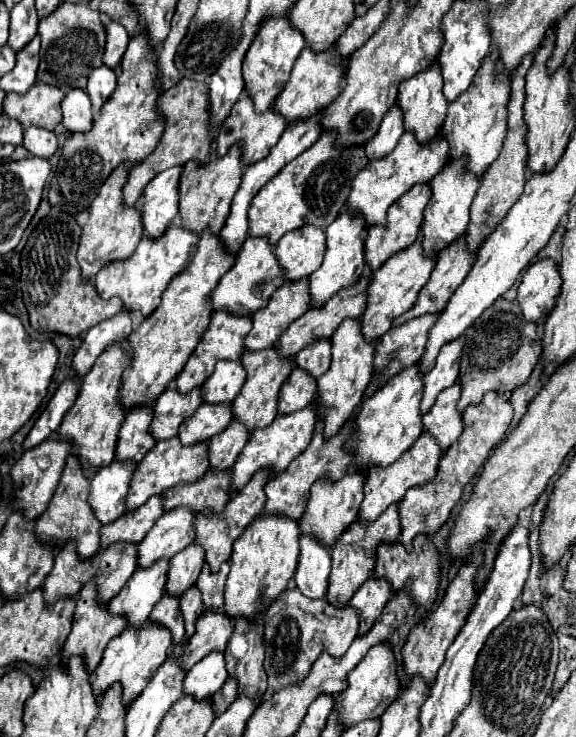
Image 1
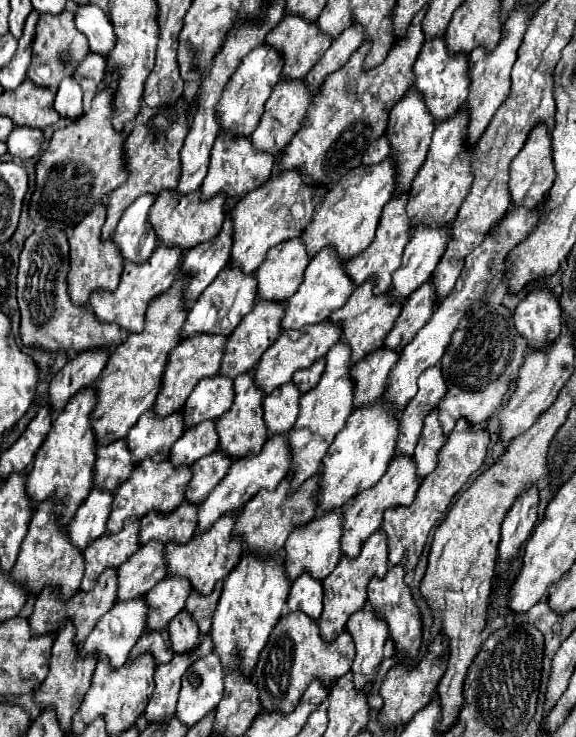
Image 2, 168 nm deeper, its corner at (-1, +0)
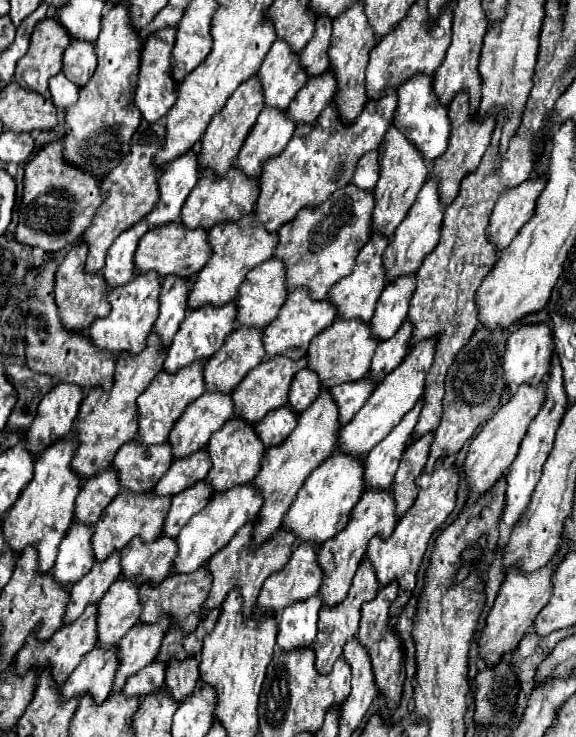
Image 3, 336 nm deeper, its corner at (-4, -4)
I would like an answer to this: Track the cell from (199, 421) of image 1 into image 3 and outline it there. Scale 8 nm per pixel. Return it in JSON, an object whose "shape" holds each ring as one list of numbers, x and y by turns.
{"shape":[[200,448,196,450,196,454,178,458,172,462,170,470,166,472,166,476,160,478,160,482,156,484,154,492,156,494,178,494,180,490,192,486,196,480,206,478,208,474,208,466,212,466,212,462,208,462,208,450]]}

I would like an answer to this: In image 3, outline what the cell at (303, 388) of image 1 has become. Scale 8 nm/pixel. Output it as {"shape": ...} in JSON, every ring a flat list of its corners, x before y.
{"shape":[[288,406,270,410,258,424,256,424,256,434,260,436,260,440,264,442,266,448,270,446,278,446,280,442,284,442,284,438,288,438,288,434,296,428,298,422,298,414,292,414,292,410,288,410]]}

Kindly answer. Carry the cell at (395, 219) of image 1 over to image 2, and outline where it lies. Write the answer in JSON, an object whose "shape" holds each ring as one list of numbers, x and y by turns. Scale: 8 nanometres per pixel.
{"shape":[[407,192,401,194,399,198,393,198,381,214,377,232,375,232,375,240,369,244,369,248,365,252,361,252,359,256,355,256,353,260,349,260,345,264,345,274,353,280,355,286,361,286,365,280,375,278,375,288,373,294,385,294,391,286,391,274,397,270,397,264,401,264,401,254,405,250,405,242,409,242,411,238,411,222,407,218,405,212,407,206]]}

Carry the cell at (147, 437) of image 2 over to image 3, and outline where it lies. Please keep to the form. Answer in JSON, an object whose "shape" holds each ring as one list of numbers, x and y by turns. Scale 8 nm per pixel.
{"shape":[[138,440,124,444,112,466,118,470,120,484,132,492,146,492,156,486,156,482,168,472,172,464,170,442,144,446]]}

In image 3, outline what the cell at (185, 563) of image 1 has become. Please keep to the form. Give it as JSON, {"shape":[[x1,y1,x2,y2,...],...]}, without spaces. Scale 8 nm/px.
{"shape":[[160,618,156,626,140,626,138,622,132,626,132,630,128,630,128,634,120,640,120,668,114,680,114,692,120,692,128,676,136,674,140,668,152,662,152,658,156,658,168,628,168,622]]}

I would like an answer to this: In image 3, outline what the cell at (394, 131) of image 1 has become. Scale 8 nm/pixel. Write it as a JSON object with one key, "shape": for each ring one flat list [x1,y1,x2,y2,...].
{"shape":[[372,150,360,158,356,174,352,182,362,190,372,190,376,186,376,178,380,178,380,166,378,166,378,150]]}

